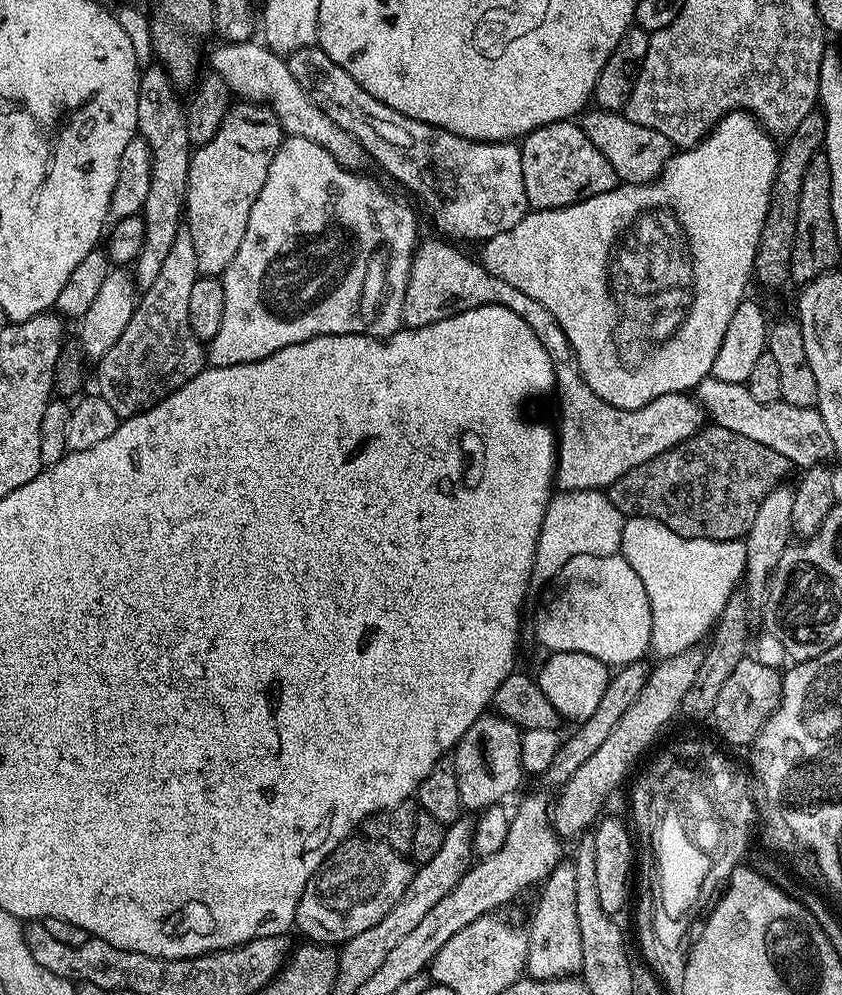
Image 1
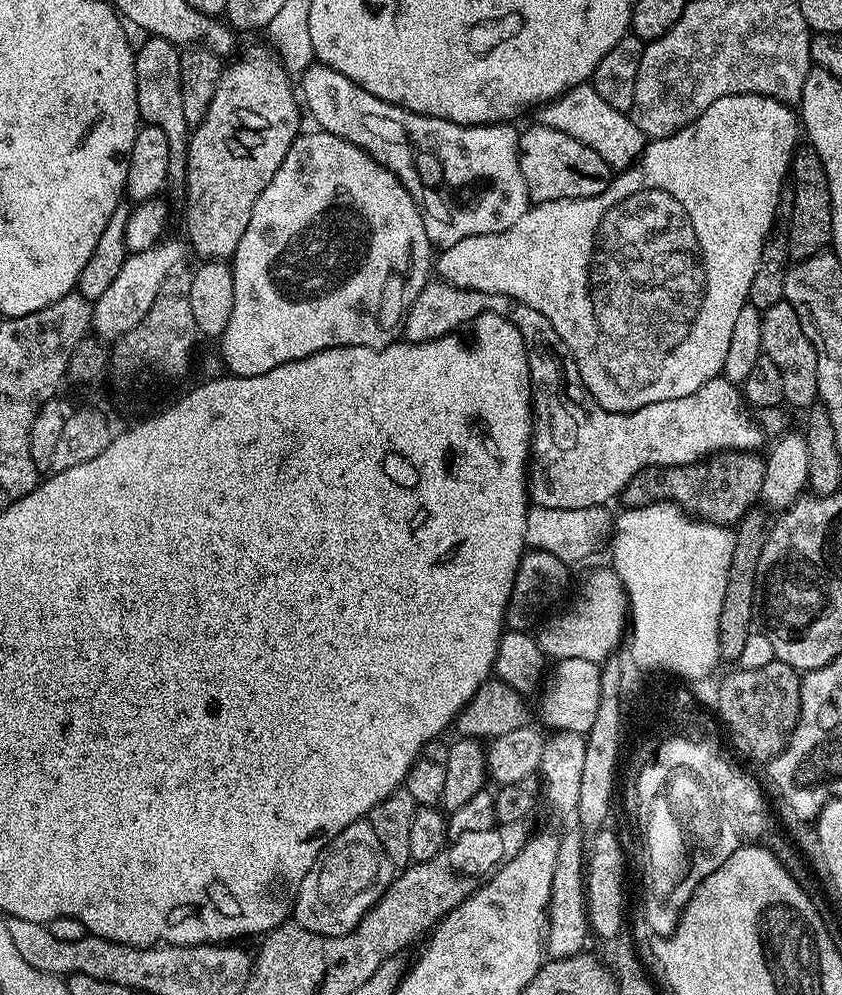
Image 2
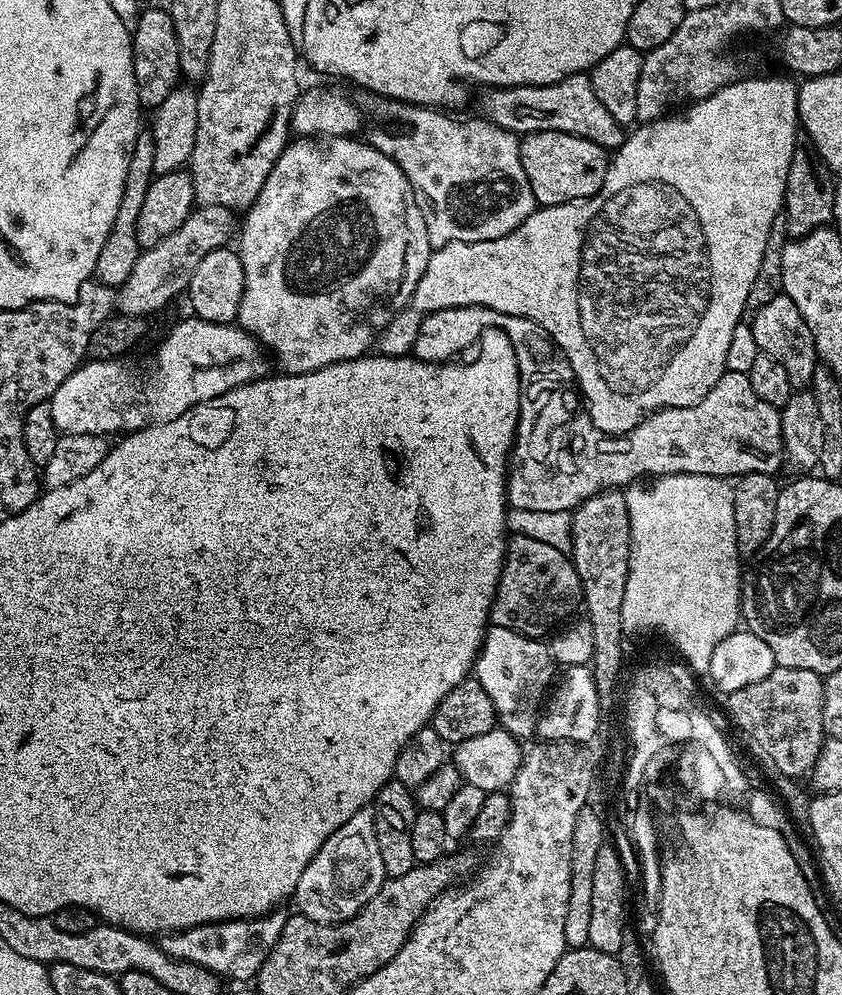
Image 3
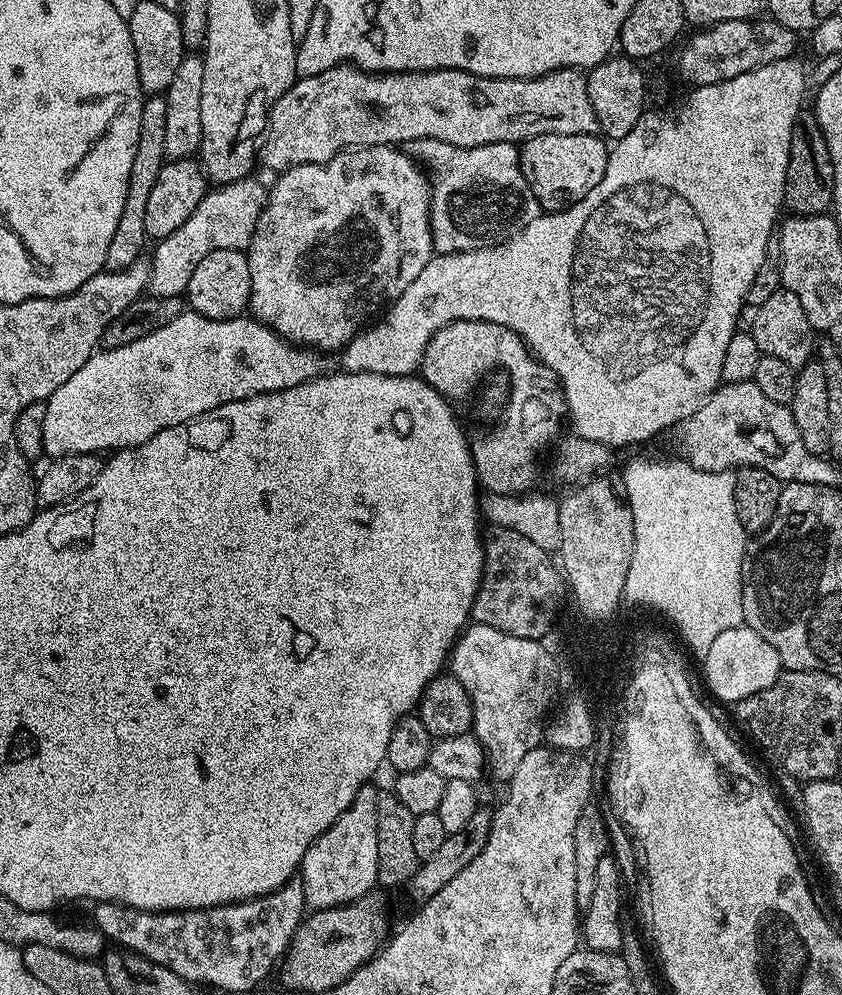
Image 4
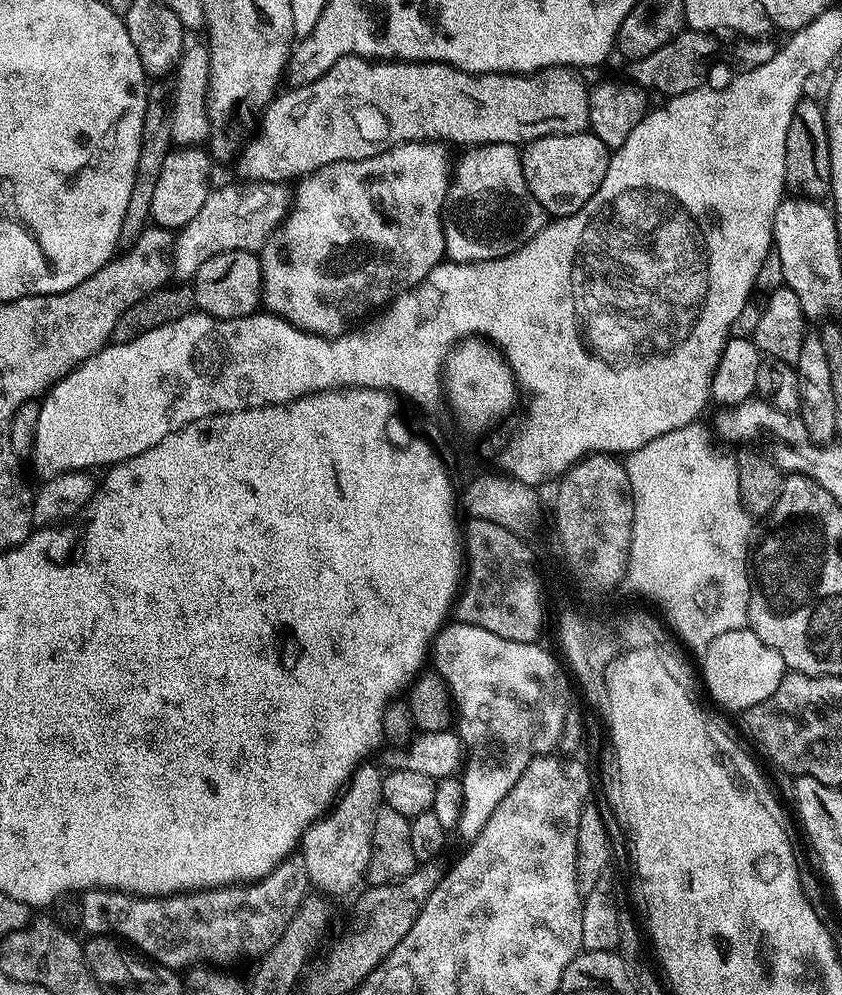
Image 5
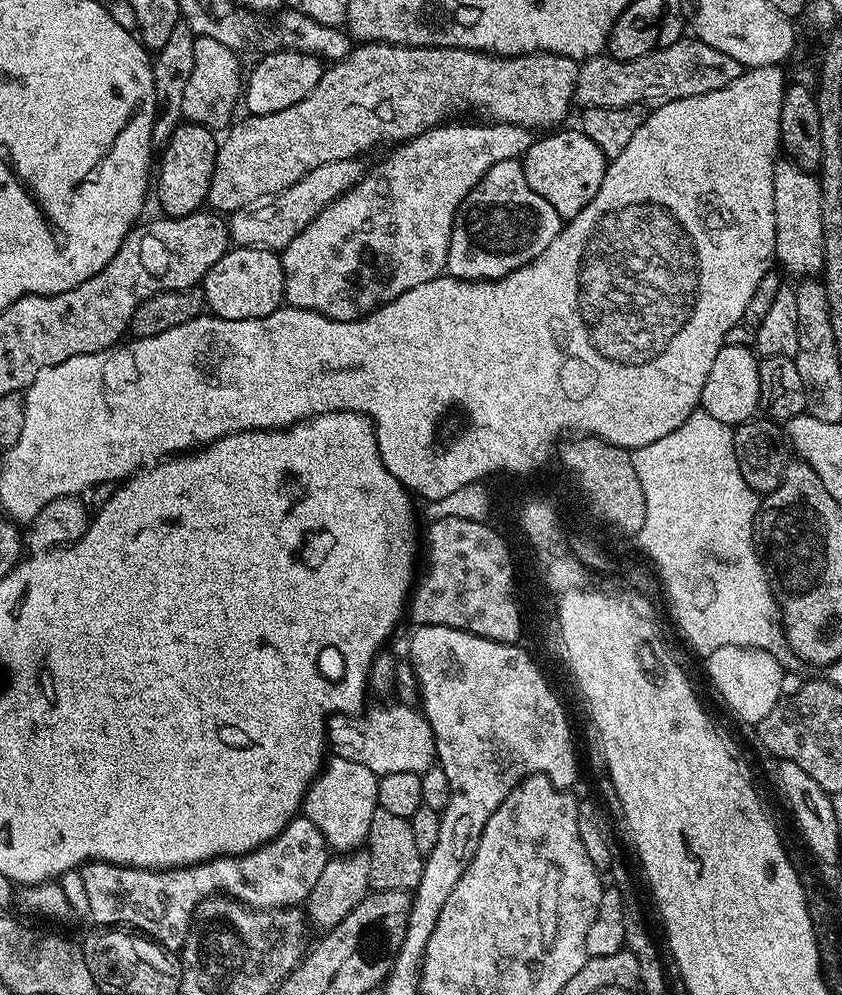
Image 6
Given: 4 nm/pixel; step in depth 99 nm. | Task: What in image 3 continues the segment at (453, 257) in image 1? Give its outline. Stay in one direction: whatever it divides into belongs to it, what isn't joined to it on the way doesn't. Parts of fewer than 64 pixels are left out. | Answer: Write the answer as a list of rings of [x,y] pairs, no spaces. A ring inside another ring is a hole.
[[[470,306],[469,308],[443,308],[440,312],[429,312],[420,322],[420,328],[416,332],[416,340],[412,344],[411,355],[418,360],[425,360],[431,364],[442,364],[451,361],[459,354],[463,348],[468,348],[477,343],[480,337],[488,328],[501,328],[508,335],[510,342],[514,346],[514,354],[518,362],[518,370],[520,371],[520,417],[518,418],[518,426],[516,427],[516,439],[512,445],[512,451],[508,458],[508,475],[506,477],[506,504],[509,509],[517,508],[518,510],[558,510],[559,512],[572,512],[582,502],[586,502],[586,498],[590,498],[599,492],[609,490],[620,490],[625,486],[631,485],[633,482],[639,481],[640,476],[648,475],[648,478],[659,478],[662,476],[718,476],[721,478],[739,478],[750,474],[751,472],[770,472],[779,473],[780,467],[785,467],[786,457],[784,454],[784,439],[782,438],[782,422],[780,421],[780,409],[770,406],[770,402],[762,402],[762,398],[758,398],[758,394],[754,394],[754,386],[750,386],[750,378],[746,372],[729,372],[725,374],[720,381],[713,386],[710,394],[706,394],[706,398],[702,398],[702,402],[698,402],[689,408],[661,408],[660,411],[652,413],[650,416],[644,417],[638,426],[634,426],[634,430],[622,436],[610,436],[602,430],[598,430],[594,426],[594,422],[586,411],[585,405],[582,403],[582,397],[578,391],[578,385],[575,376],[572,375],[572,367],[568,365],[568,361],[558,351],[555,344],[536,327],[533,320],[527,320],[521,316],[511,316],[510,314],[502,314],[498,310],[490,310],[482,306]]]

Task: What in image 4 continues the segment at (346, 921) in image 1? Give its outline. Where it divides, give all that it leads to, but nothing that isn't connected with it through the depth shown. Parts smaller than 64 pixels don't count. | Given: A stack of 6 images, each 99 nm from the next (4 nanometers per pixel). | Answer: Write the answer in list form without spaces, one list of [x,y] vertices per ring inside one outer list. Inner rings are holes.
[[[366,786],[358,795],[354,798],[354,802],[348,807],[336,821],[331,824],[321,836],[315,840],[310,846],[310,850],[306,850],[304,860],[301,862],[298,869],[298,879],[300,885],[304,888],[304,902],[309,909],[319,910],[322,908],[341,908],[343,904],[353,904],[356,900],[361,900],[363,896],[368,895],[377,887],[378,881],[376,875],[378,874],[378,818],[376,817],[376,798],[378,792],[377,789],[372,789],[372,786]]]

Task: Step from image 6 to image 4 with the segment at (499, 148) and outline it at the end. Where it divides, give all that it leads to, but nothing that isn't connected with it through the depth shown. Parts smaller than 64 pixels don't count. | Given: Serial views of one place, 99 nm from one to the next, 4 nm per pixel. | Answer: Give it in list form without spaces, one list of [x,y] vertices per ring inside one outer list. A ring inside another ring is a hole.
[[[379,144],[373,148],[353,148],[337,151],[334,158],[325,164],[299,164],[279,173],[275,177],[276,185],[271,185],[268,202],[264,205],[264,213],[256,224],[252,235],[252,243],[246,249],[250,262],[250,282],[252,283],[252,302],[250,312],[267,328],[273,328],[281,338],[299,347],[315,350],[317,353],[339,353],[345,346],[359,336],[362,329],[377,314],[383,313],[392,301],[399,298],[402,290],[422,274],[422,266],[432,259],[432,227],[428,210],[430,207],[430,180],[425,169],[408,155],[407,151],[396,146]]]

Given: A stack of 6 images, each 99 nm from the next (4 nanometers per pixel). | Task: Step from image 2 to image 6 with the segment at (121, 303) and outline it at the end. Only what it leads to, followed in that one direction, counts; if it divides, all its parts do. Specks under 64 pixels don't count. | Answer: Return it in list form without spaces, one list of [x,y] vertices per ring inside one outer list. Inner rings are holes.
[[[363,159],[339,160],[326,162],[314,170],[310,170],[298,182],[294,182],[286,190],[269,196],[251,208],[240,208],[227,217],[230,229],[230,240],[233,245],[241,248],[271,248],[283,250],[330,202],[337,200],[343,192],[348,192],[364,177],[366,164]]]

